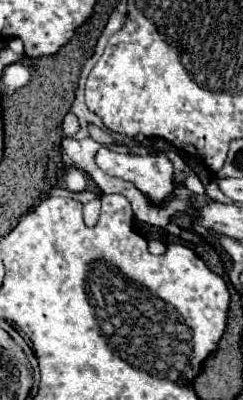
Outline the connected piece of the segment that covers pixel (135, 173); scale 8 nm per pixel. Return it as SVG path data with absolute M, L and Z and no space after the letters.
M105 147L99 149L97 157L95 157L97 165L113 175L113 177L119 177L123 181L129 181L133 183L151 203L163 207L163 203L169 201L171 197L171 191L175 191L175 169L173 169L173 163L167 159L167 155L163 153L147 153L147 155L123 155L123 153L115 153L115 151L109 151Z

